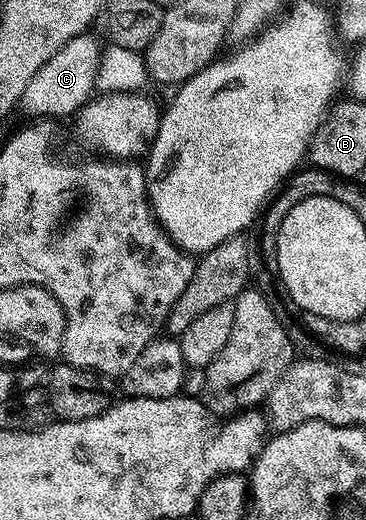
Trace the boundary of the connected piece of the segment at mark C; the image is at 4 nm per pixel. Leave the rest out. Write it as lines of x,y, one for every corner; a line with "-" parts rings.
92,32
74,36
74,40
62,44
62,48
58,48
58,52
54,52
54,56
50,56
50,60
46,60
46,64
42,64
38,72
34,72
30,84
26,84
26,92
22,99
23,109
26,108
30,113
36,114
32,116
41,116
46,120
77,115
96,90
101,53
102,45
100,46
99,40

